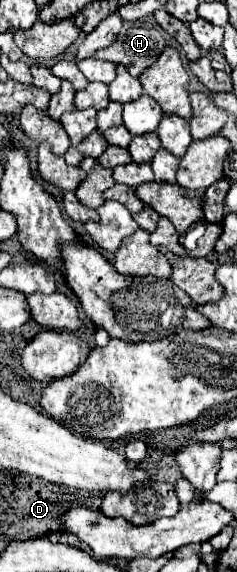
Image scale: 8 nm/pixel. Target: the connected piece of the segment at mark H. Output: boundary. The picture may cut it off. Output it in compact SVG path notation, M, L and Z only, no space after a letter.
M148 17L146 23L124 21L116 41L110 47L100 49L94 57L100 61L124 65L132 77L138 77L156 61L164 47L166 41L162 37L162 29L154 21L154 17Z

